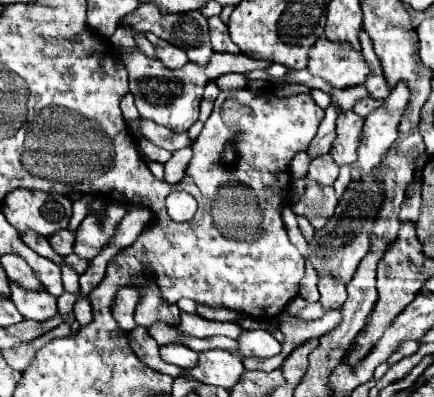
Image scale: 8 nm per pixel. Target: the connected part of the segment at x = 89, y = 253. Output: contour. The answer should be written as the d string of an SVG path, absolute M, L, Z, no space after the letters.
M110 203L104 213L104 221L100 221L96 215L88 215L76 231L74 253L80 259L92 261L102 251L102 247L110 241L110 237L114 235L116 225L122 219L122 213L124 213L122 205Z

